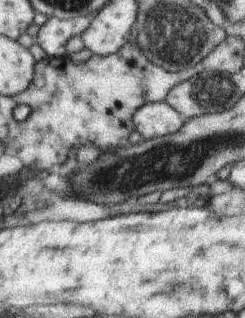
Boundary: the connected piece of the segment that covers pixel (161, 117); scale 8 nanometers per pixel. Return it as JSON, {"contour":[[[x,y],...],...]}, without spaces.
{"contour":[[[164,101],[146,103],[135,116],[135,125],[145,140],[172,135],[184,126],[178,111]]]}

